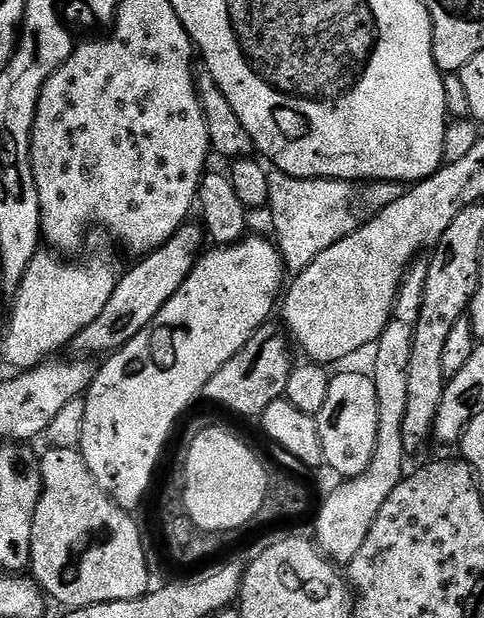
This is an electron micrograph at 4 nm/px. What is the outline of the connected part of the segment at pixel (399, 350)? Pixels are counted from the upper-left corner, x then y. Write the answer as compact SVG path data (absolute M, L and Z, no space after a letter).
M418 259L409 266L393 304L393 314L383 327L383 335L377 340L373 353L371 376L375 383L375 399L379 403L379 435L375 439L375 455L363 475L342 480L325 497L317 513L317 537L315 544L330 561L348 563L359 555L367 535L387 503L387 495L399 487L407 475L403 447L403 418L407 411L407 371L411 368L411 351L415 343L415 327L419 323L419 311L423 307L423 295L427 287L429 261Z

